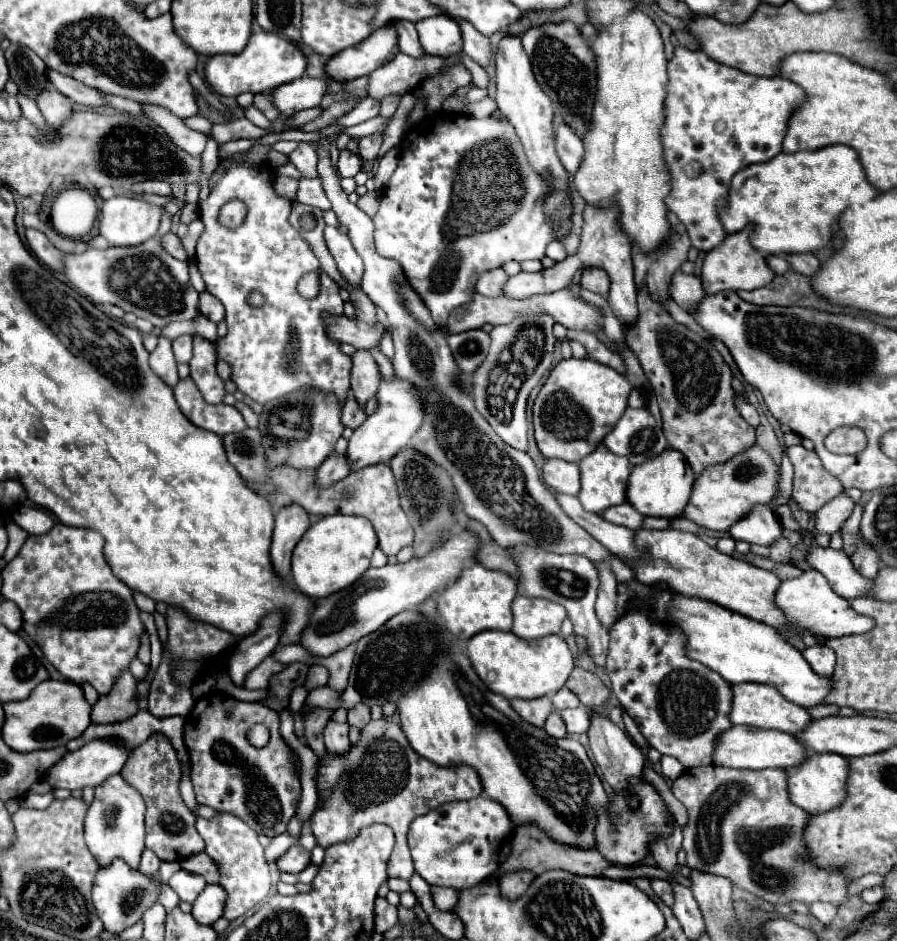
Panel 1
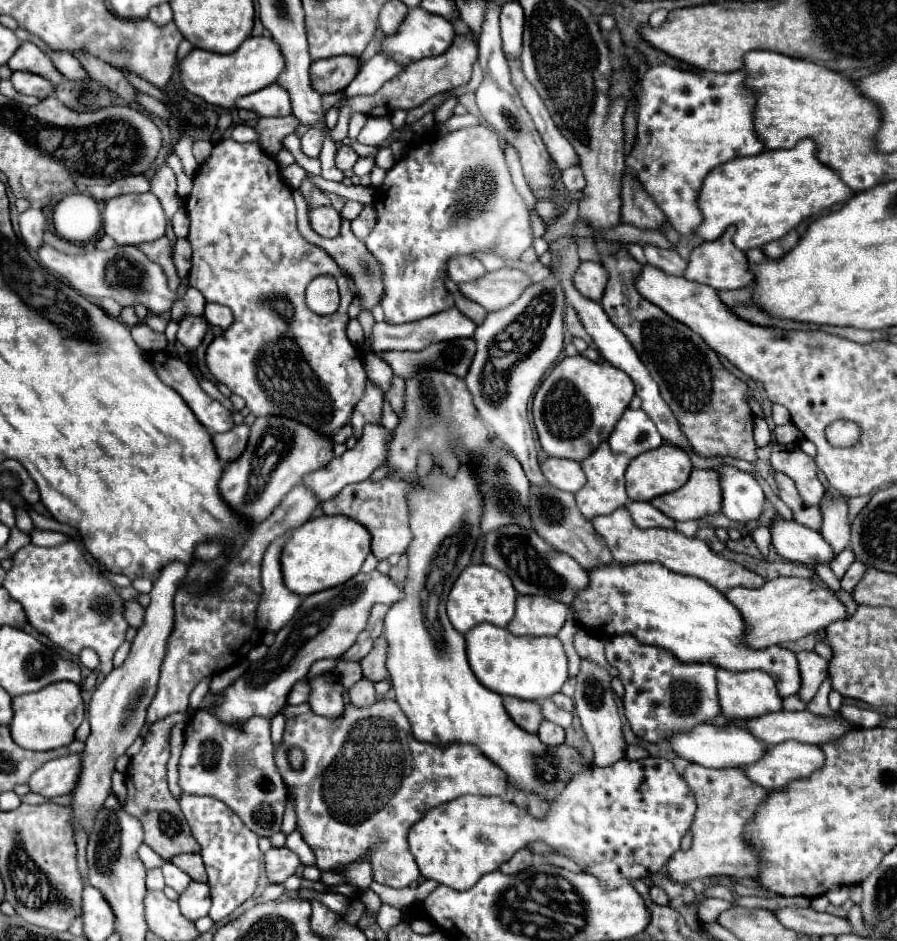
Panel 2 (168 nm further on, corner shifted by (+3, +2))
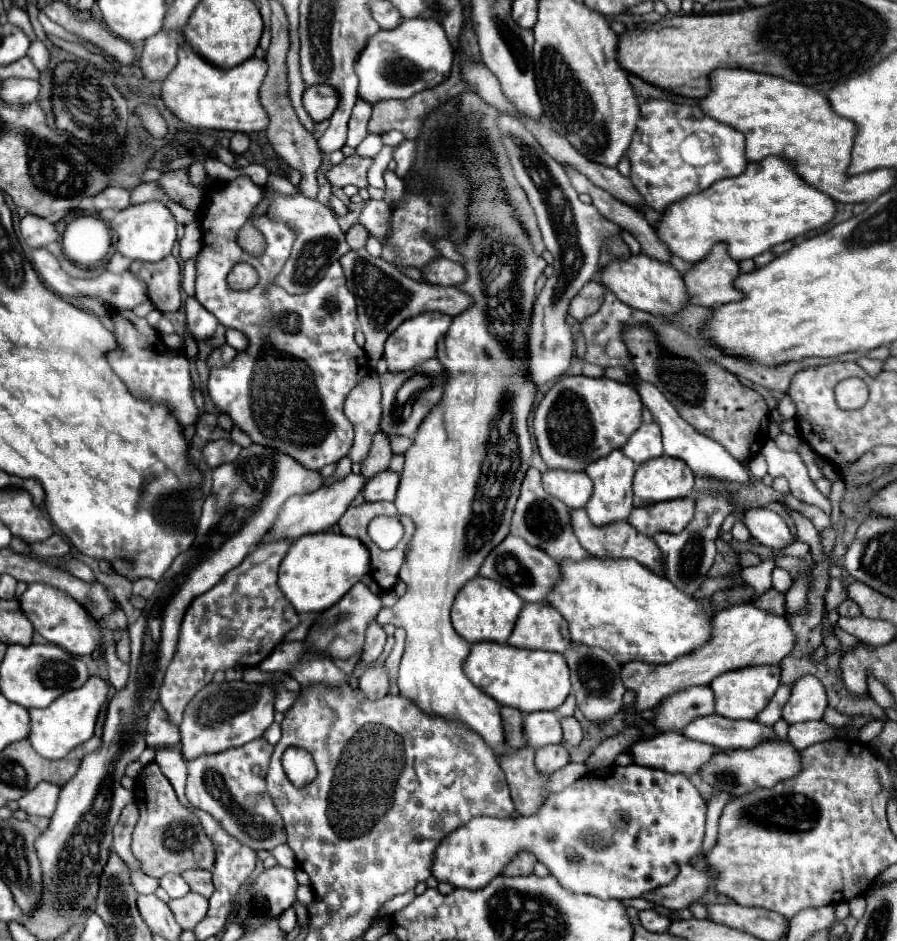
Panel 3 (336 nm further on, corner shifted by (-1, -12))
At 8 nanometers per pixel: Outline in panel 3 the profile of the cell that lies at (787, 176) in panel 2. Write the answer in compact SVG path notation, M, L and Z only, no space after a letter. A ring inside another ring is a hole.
M767 156L767 160L761 162L749 162L743 174L719 180L707 190L685 196L665 208L661 220L655 224L655 232L663 244L667 244L669 252L685 262L695 264L703 260L717 242L725 242L729 256L741 262L763 254L775 244L793 240L831 222L835 202L805 184L805 180L795 176L791 170L793 164L777 156Z

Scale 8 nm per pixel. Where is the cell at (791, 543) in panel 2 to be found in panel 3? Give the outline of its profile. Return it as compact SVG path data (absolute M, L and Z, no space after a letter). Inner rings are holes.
M747 508L747 510L743 510L743 524L747 526L749 534L765 546L783 550L793 542L785 520L769 508Z

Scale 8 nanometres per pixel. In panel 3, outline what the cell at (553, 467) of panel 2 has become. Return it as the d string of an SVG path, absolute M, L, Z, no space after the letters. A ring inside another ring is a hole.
M547 470L543 474L543 486L569 508L583 508L593 492L591 478L585 472L571 470Z

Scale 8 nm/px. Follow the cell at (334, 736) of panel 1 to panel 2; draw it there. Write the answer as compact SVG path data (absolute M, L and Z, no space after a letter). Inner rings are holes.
M317 676L311 680L311 698L309 706L315 714L325 718L337 718L343 714L343 696L341 696L341 684L333 684L331 678Z

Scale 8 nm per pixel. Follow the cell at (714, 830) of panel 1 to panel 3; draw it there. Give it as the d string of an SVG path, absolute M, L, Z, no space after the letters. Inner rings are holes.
M687 864L679 870L679 874L671 884L659 886L643 898L653 904L661 904L669 910L683 910L693 902L697 902L709 888L711 888L709 876L697 870L695 866Z

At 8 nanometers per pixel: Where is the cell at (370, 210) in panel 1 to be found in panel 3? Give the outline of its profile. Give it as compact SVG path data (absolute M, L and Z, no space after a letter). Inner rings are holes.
M359 224L351 226L349 232L347 232L347 242L349 242L349 246L351 246L353 250L365 248L365 242L367 242L367 230L363 230L363 226L359 226Z

